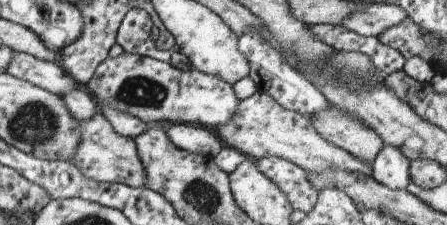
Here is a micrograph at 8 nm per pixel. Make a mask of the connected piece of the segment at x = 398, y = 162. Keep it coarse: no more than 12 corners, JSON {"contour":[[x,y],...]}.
{"contour":[[384,145],[372,176],[392,190],[406,189],[410,159]]}

